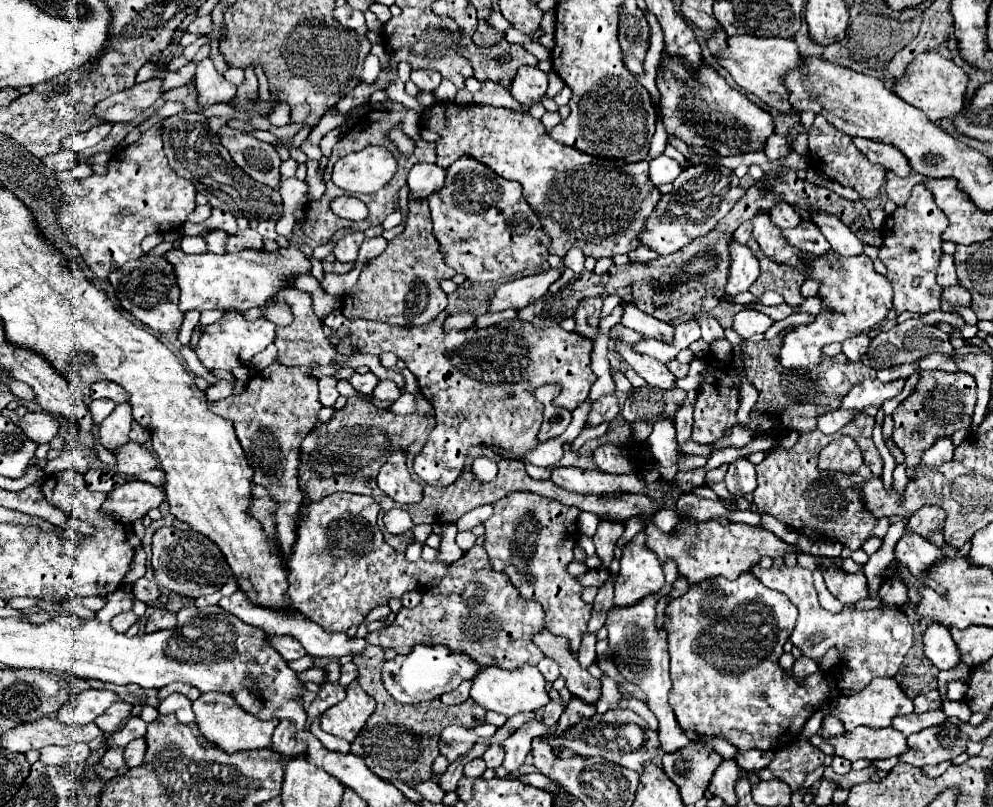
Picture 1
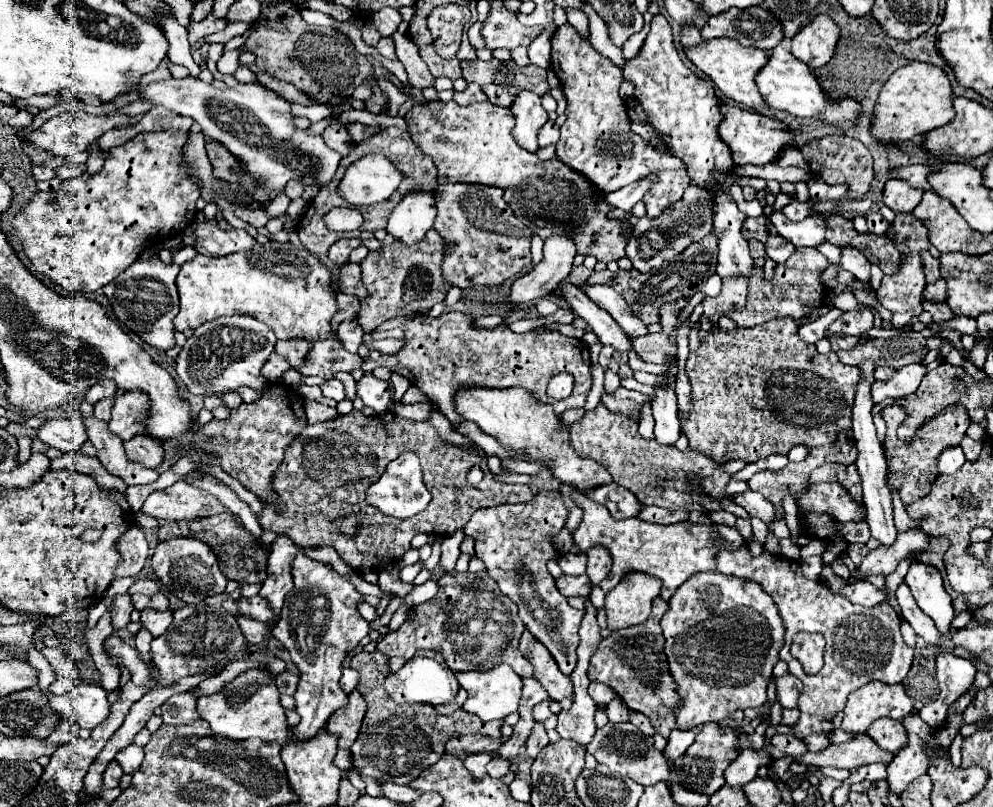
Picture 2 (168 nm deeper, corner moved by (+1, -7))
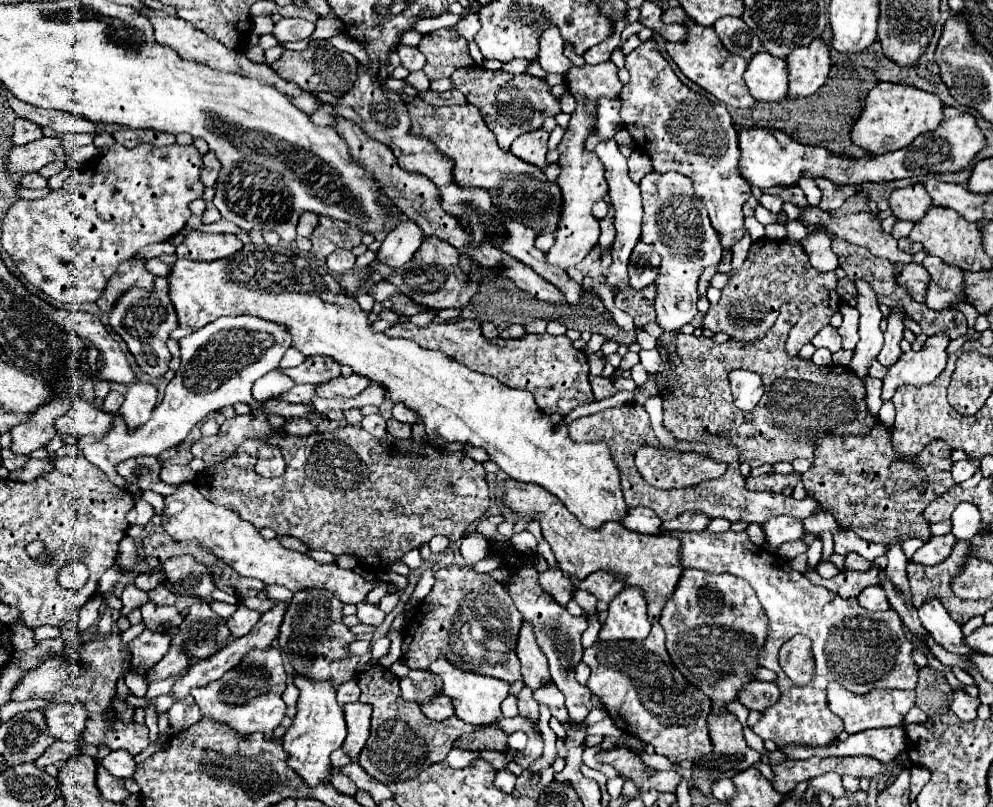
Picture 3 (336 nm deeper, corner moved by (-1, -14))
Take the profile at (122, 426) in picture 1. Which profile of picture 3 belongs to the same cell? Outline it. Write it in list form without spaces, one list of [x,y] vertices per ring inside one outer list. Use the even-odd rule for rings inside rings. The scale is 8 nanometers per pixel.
[[[135,382],[129,386],[125,394],[125,402],[119,414],[127,420],[131,428],[145,424],[151,418],[151,412],[157,404],[157,388],[153,384]]]

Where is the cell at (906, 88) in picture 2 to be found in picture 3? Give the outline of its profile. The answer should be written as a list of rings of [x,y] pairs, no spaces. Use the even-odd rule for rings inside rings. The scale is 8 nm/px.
[[[879,82],[875,88],[869,90],[865,108],[849,134],[853,144],[861,146],[869,154],[887,154],[909,146],[919,134],[937,128],[941,118],[943,118],[943,104],[939,96],[911,86]]]

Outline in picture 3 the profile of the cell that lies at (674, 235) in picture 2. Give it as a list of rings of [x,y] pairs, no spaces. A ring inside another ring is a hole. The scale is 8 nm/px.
[[[639,242],[629,258],[629,284],[635,290],[643,290],[653,284],[659,272],[659,262],[661,256],[649,244]]]

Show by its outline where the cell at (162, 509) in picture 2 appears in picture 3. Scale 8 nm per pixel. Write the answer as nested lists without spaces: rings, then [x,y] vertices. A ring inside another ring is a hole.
[[[181,484],[173,494],[165,496],[165,510],[161,520],[163,530],[173,540],[195,540],[199,546],[207,548],[211,554],[231,566],[237,574],[259,578],[263,584],[285,586],[293,592],[305,588],[321,588],[333,592],[343,604],[359,604],[373,588],[371,582],[363,580],[363,576],[355,574],[353,570],[343,570],[335,564],[319,564],[301,552],[285,548],[277,538],[263,540],[253,524],[241,520],[229,508],[221,508],[205,500],[195,484]]]

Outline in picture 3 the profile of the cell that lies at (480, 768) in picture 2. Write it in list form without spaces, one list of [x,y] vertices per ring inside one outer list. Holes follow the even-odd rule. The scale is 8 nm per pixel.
[[[453,748],[445,760],[447,760],[453,768],[467,768],[467,766],[469,766],[473,760],[477,760],[477,758],[479,758],[477,752],[465,752],[465,750]]]

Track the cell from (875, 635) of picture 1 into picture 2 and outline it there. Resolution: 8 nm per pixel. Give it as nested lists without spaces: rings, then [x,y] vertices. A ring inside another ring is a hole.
[[[747,547],[737,549],[737,551],[727,551],[727,549],[719,551],[719,555],[717,555],[717,571],[725,573],[725,575],[735,575],[735,577],[743,577],[743,579],[759,583],[763,587],[763,591],[767,591],[773,597],[773,601],[777,603],[777,607],[779,607],[779,613],[781,613],[781,617],[783,617],[783,621],[787,625],[785,645],[783,645],[779,657],[783,661],[787,661],[789,673],[799,677],[803,681],[803,685],[805,685],[803,691],[801,691],[801,697],[799,697],[801,717],[793,725],[793,729],[795,729],[799,739],[805,739],[811,733],[829,733],[829,731],[835,731],[841,725],[843,711],[845,711],[845,705],[847,705],[847,695],[853,693],[855,689],[863,687],[865,683],[875,681],[875,679],[883,681],[883,683],[901,683],[903,677],[907,675],[907,671],[911,667],[911,661],[913,661],[913,647],[909,647],[903,641],[901,631],[899,631],[899,617],[897,617],[895,609],[887,601],[883,601],[883,603],[879,603],[879,605],[875,605],[871,609],[861,607],[861,605],[853,605],[845,597],[833,595],[821,581],[807,579],[803,575],[803,571],[801,571],[799,561],[793,561],[793,559],[787,559],[787,557],[779,557],[779,555],[771,555],[771,553],[763,553],[761,557],[753,557]],[[799,631],[821,633],[827,639],[825,665],[823,665],[823,669],[817,675],[805,673],[801,663],[789,653],[791,639]]]

